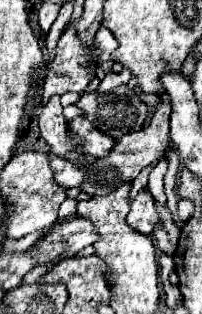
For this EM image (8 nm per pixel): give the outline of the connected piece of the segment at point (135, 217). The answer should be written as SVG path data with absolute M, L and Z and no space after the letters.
M140 191L138 197L132 201L128 223L148 223L148 235L152 235L152 229L156 223L160 223L160 217L154 209L154 199L150 193Z

